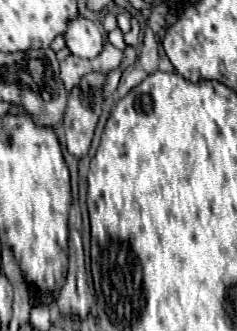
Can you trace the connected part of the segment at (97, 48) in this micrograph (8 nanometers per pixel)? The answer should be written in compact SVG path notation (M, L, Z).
M74 16L66 22L66 46L74 56L80 58L96 58L102 52L102 30L96 26L96 22L84 18L84 16Z

